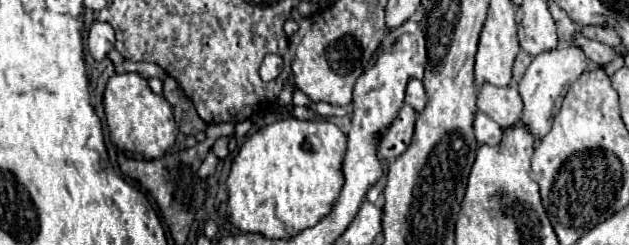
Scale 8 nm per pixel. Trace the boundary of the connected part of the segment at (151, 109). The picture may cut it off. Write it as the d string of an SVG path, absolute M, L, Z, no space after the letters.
M137 73L113 75L107 81L103 105L111 143L117 145L121 151L131 153L137 159L159 159L173 147L177 135L173 109L163 95L157 95L149 89L147 81L141 75Z

